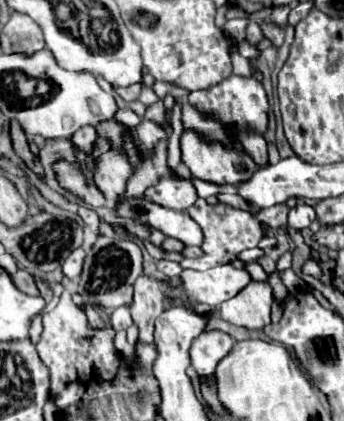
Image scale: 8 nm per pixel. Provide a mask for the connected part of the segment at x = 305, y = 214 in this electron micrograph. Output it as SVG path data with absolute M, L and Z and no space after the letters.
M300 204L300 206L294 206L288 214L288 226L293 229L302 230L302 228L308 228L312 222L314 222L314 208L306 206L306 204Z

